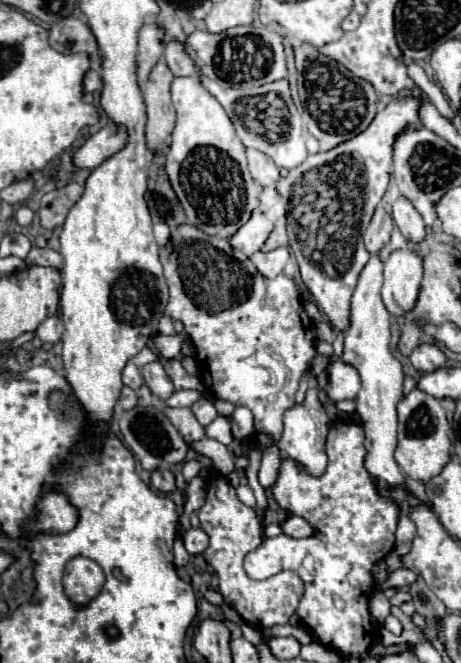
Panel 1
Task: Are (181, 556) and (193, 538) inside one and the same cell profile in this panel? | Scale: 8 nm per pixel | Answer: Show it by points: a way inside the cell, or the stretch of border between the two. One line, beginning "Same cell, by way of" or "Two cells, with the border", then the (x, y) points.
Two cells, with the border (181, 538), (181, 540), (184, 542), (184, 547), (186, 548), (186, 551), (188, 551), (188, 553), (192, 556)

